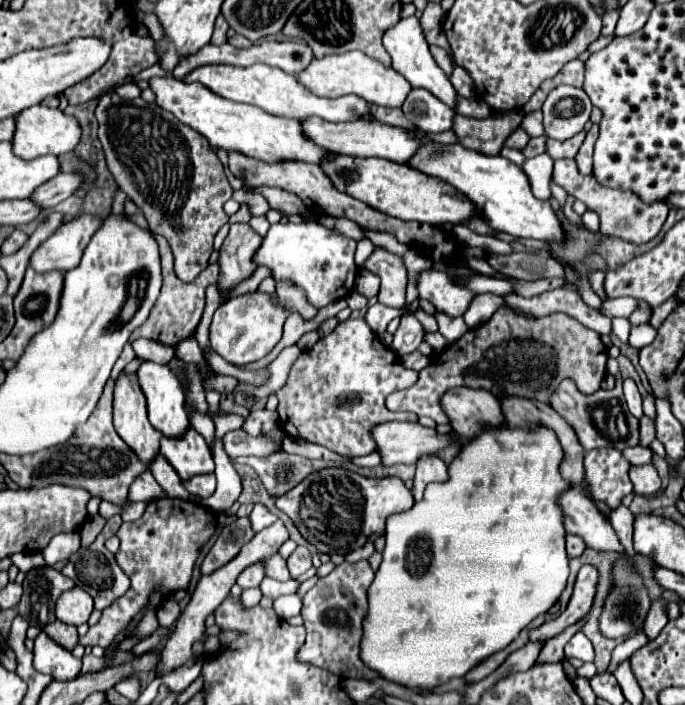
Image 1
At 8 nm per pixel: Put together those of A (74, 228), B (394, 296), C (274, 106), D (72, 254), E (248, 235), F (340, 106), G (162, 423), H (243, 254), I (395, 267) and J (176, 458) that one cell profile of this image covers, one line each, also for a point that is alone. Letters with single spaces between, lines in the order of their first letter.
A D
B I
C F
E H
G
J

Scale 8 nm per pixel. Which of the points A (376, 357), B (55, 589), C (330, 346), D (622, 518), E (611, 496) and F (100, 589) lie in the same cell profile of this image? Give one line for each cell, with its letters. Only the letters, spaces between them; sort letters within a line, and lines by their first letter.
A C
B
D
E
F

